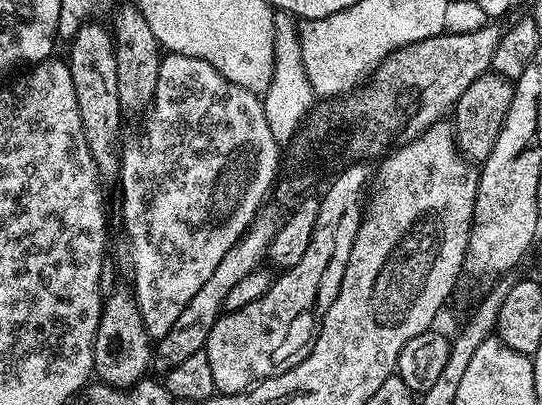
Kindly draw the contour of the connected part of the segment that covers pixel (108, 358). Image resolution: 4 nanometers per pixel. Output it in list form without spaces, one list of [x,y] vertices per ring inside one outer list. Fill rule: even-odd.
[[[130,288],[115,289],[106,294],[103,314],[95,336],[94,376],[102,384],[115,389],[129,389],[148,376],[147,368],[153,365],[153,338],[148,335],[141,311]]]

